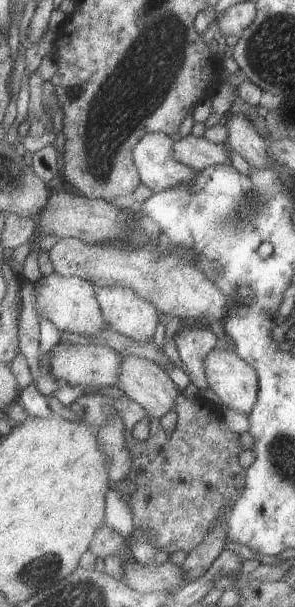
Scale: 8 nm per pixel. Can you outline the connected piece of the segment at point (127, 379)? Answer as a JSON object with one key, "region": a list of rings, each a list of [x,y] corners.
{"region":[[[123,356],[117,387],[139,404],[151,419],[161,419],[175,409],[181,392],[169,374],[157,364],[133,356]]]}

